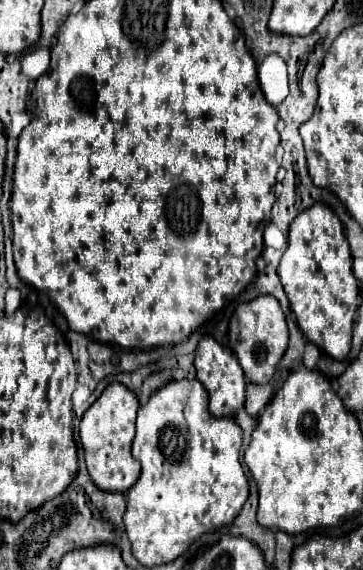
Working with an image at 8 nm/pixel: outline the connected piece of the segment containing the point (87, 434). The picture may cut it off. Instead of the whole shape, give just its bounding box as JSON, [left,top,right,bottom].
[80,383,140,493]

